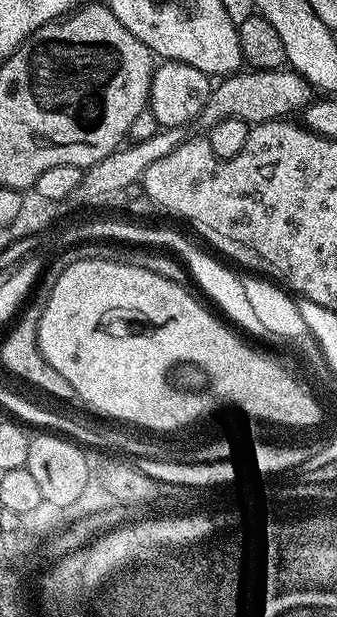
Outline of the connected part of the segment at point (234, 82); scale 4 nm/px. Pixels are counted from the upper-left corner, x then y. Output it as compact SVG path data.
M244 69L239 73L219 78L213 84L208 101L196 120L203 129L215 127L225 119L243 119L248 124L267 123L273 119L288 117L312 102L316 92L310 82L289 69Z

